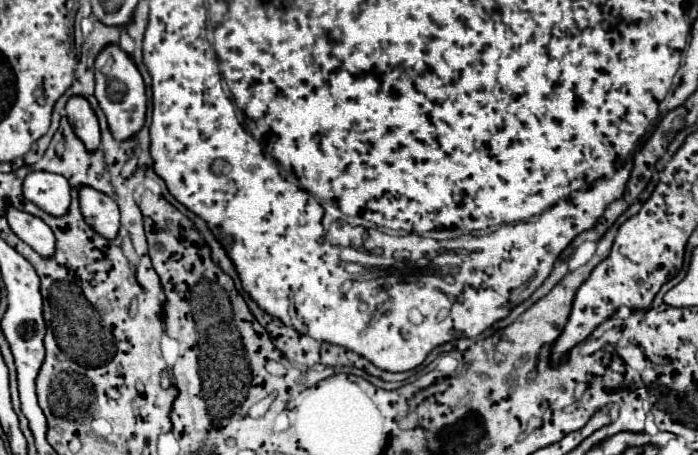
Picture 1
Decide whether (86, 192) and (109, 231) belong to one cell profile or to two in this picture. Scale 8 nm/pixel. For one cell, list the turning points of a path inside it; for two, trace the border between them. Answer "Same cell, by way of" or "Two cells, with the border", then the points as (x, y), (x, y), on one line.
Same cell, by way of (102, 219)

